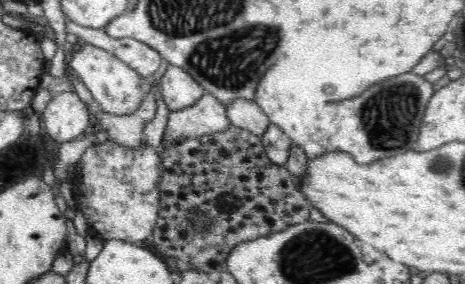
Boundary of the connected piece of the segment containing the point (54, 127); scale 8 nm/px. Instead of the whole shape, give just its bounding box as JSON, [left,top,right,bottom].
[40,91,95,144]

